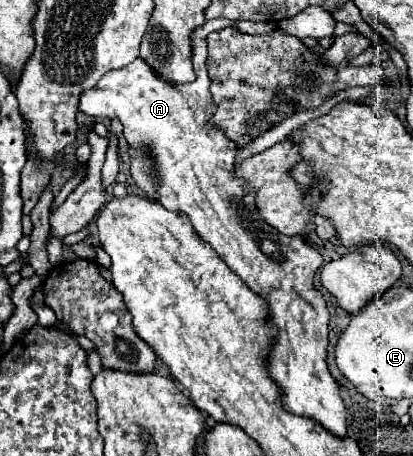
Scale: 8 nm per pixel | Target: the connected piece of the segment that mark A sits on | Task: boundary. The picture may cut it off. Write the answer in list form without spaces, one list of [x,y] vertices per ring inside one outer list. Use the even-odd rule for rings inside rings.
[[[214,18],[192,32],[190,40],[192,40],[192,64],[196,74],[194,82],[172,84],[172,82],[160,80],[158,72],[154,72],[142,58],[138,58],[126,68],[108,72],[98,80],[98,84],[92,90],[86,90],[80,96],[80,110],[94,118],[110,118],[110,120],[116,118],[122,122],[124,138],[128,140],[130,148],[140,154],[146,154],[152,160],[158,202],[168,210],[186,214],[190,218],[190,224],[198,232],[198,236],[216,250],[216,254],[224,260],[224,264],[234,274],[238,274],[250,290],[254,290],[260,298],[268,302],[270,324],[276,328],[274,342],[268,350],[268,376],[276,382],[276,386],[282,392],[282,408],[290,414],[316,420],[336,438],[346,438],[348,410],[340,398],[338,384],[330,376],[330,370],[326,366],[328,308],[322,294],[314,290],[314,274],[324,260],[320,252],[308,246],[300,236],[284,236],[258,216],[256,204],[254,204],[256,196],[252,186],[232,176],[236,152],[230,150],[228,146],[230,142],[224,136],[224,132],[210,124],[210,118],[214,114],[214,104],[210,96],[210,74],[206,68],[206,60],[208,60],[206,38],[210,32],[222,30],[226,26],[228,26],[226,18]],[[274,252],[280,254],[280,262],[274,262],[270,258],[270,254]]]

